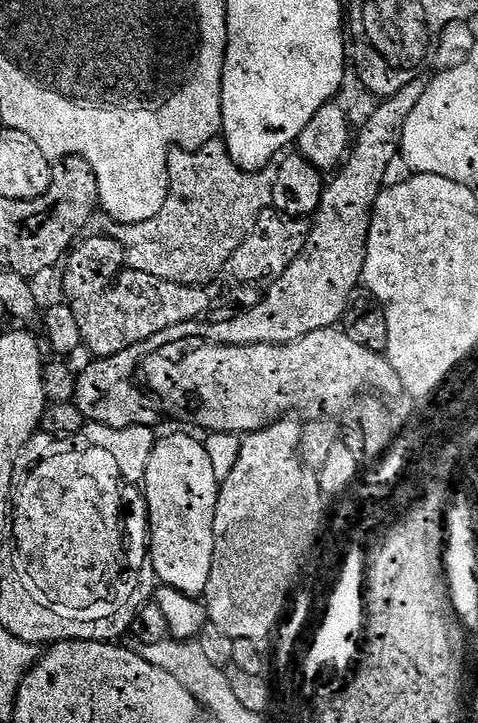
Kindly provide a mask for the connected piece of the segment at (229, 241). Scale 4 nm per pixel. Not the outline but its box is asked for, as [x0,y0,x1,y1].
[87,138,276,286]

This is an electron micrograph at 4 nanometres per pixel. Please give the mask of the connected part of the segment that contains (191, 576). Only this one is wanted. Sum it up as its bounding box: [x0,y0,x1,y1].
[142,436,220,597]

